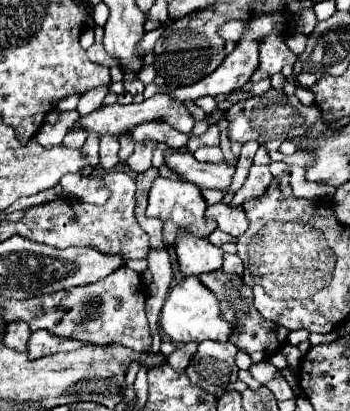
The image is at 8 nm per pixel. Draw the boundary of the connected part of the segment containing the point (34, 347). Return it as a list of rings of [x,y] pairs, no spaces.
[[[38,330],[38,332],[32,332],[32,336],[28,338],[28,344],[26,344],[26,350],[28,350],[28,356],[30,360],[36,360],[36,358],[42,358],[46,354],[58,354],[58,352],[70,352],[74,348],[82,348],[86,344],[80,344],[76,340],[62,340],[62,338],[56,338],[56,336],[50,336],[50,332],[46,330]]]

